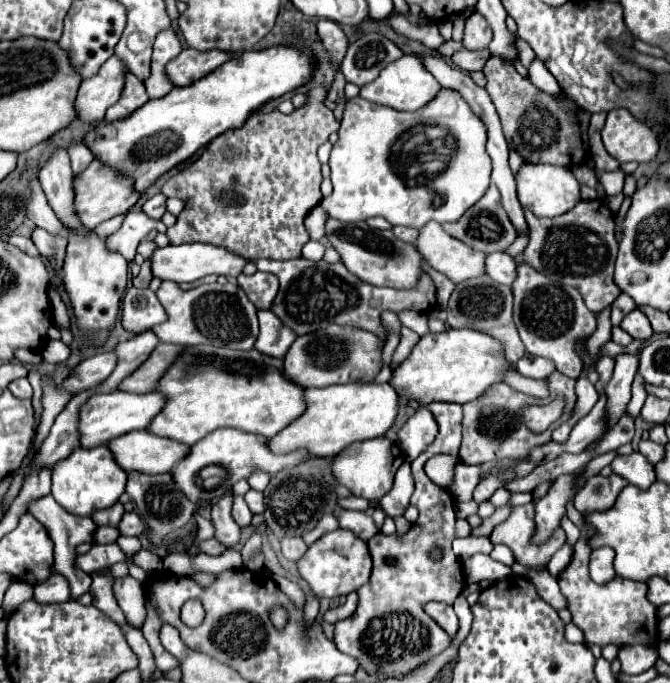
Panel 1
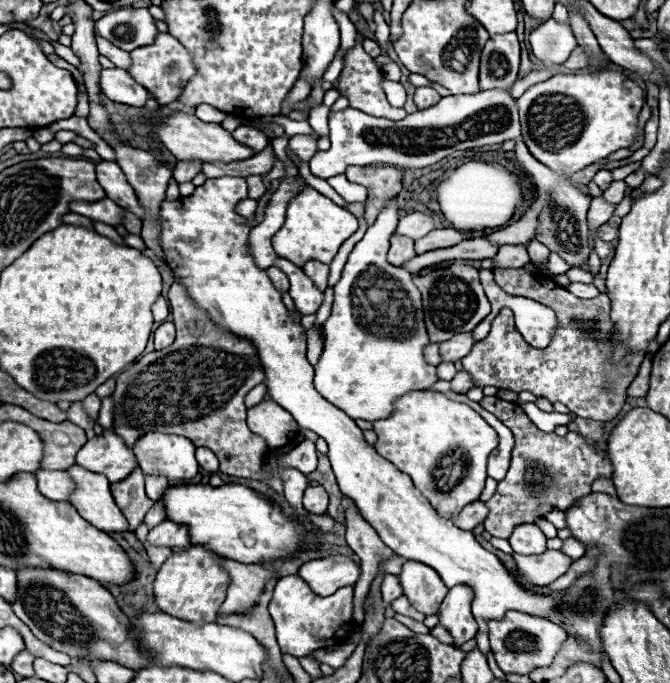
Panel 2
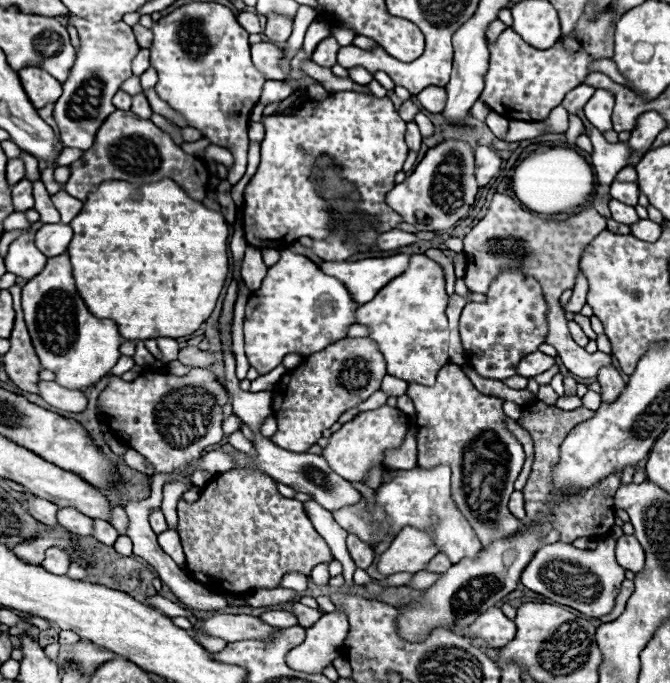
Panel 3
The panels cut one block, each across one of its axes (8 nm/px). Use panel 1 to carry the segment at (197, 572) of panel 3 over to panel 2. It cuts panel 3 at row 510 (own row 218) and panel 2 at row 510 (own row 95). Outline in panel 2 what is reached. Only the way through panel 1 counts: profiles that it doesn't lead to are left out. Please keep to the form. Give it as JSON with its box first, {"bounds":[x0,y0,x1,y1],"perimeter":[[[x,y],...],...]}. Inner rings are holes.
{"bounds":[304,486,328,512],"perimeter":[[[308,486],[304,492],[304,508],[308,512],[326,512],[328,492],[322,486]]]}

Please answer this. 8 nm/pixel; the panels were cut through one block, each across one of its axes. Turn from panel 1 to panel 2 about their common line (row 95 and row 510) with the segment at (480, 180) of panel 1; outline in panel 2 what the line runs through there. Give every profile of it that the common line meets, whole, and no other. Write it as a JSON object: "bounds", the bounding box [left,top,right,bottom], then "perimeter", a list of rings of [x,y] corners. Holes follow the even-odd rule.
{"bounds":[374,392,498,518],"perimeter":[[[408,392],[398,398],[396,410],[388,418],[374,420],[374,432],[378,434],[378,442],[374,444],[376,452],[390,460],[400,472],[410,474],[416,488],[430,500],[440,516],[454,518],[466,504],[472,504],[480,498],[486,482],[486,460],[498,444],[498,434],[470,406],[448,400],[438,392]]]}

